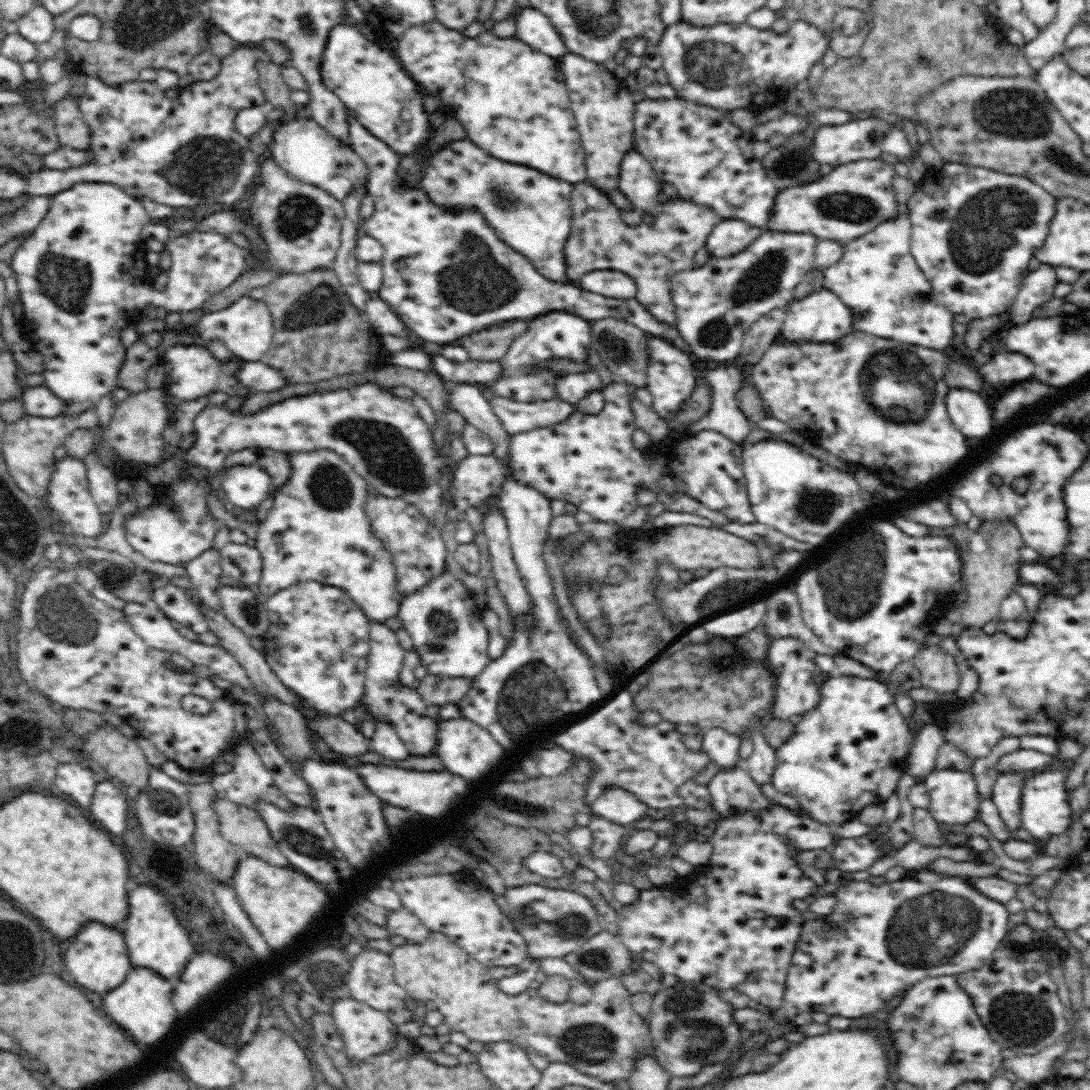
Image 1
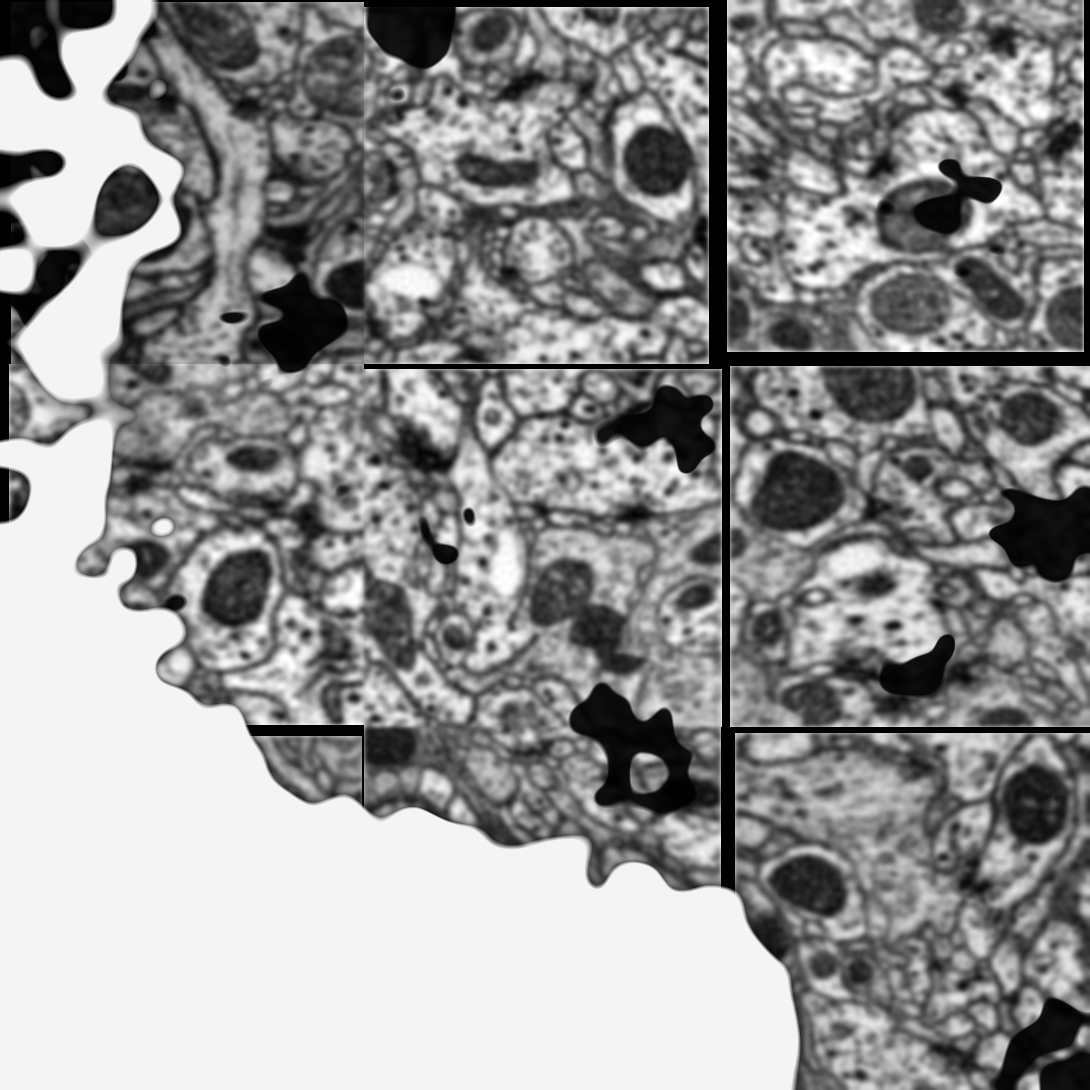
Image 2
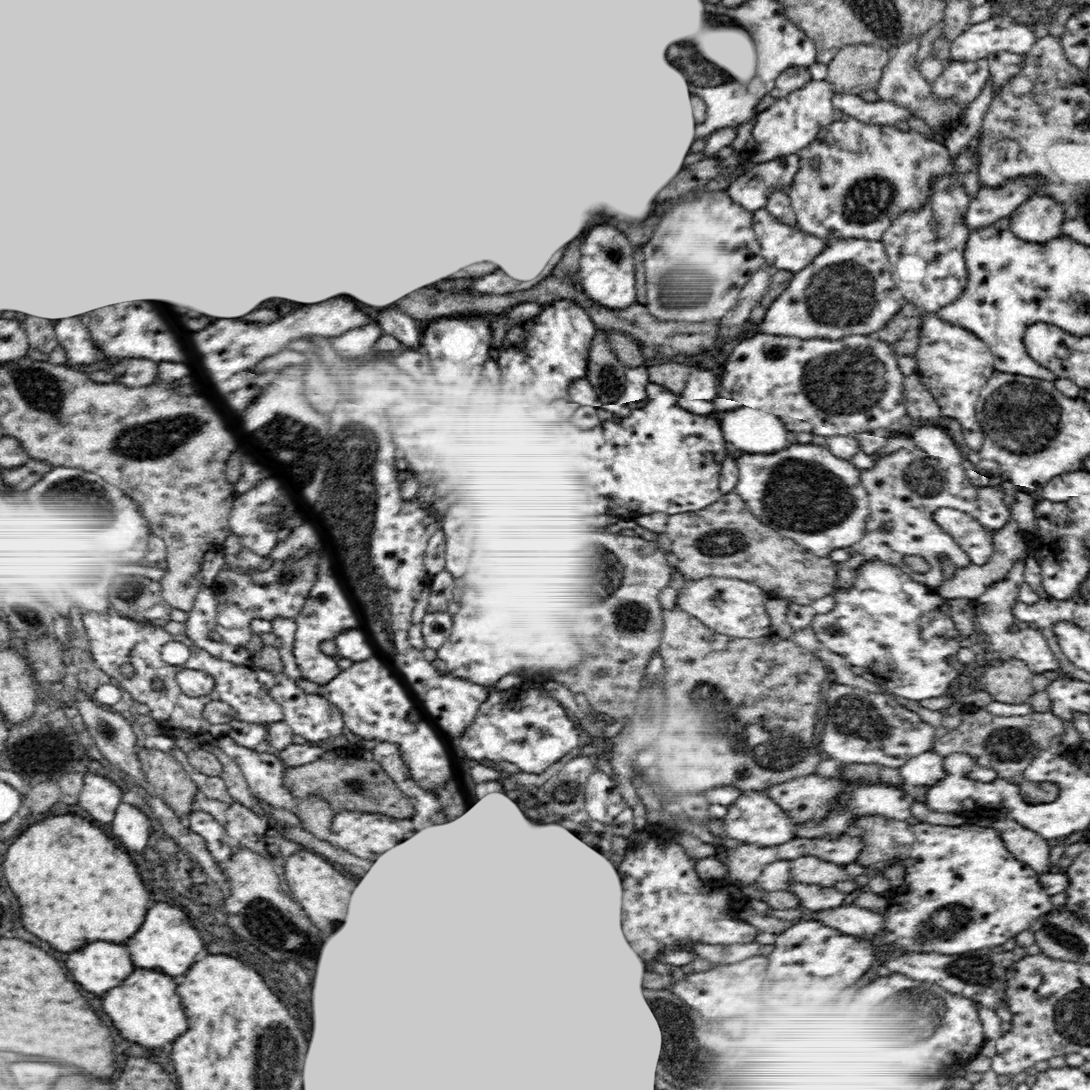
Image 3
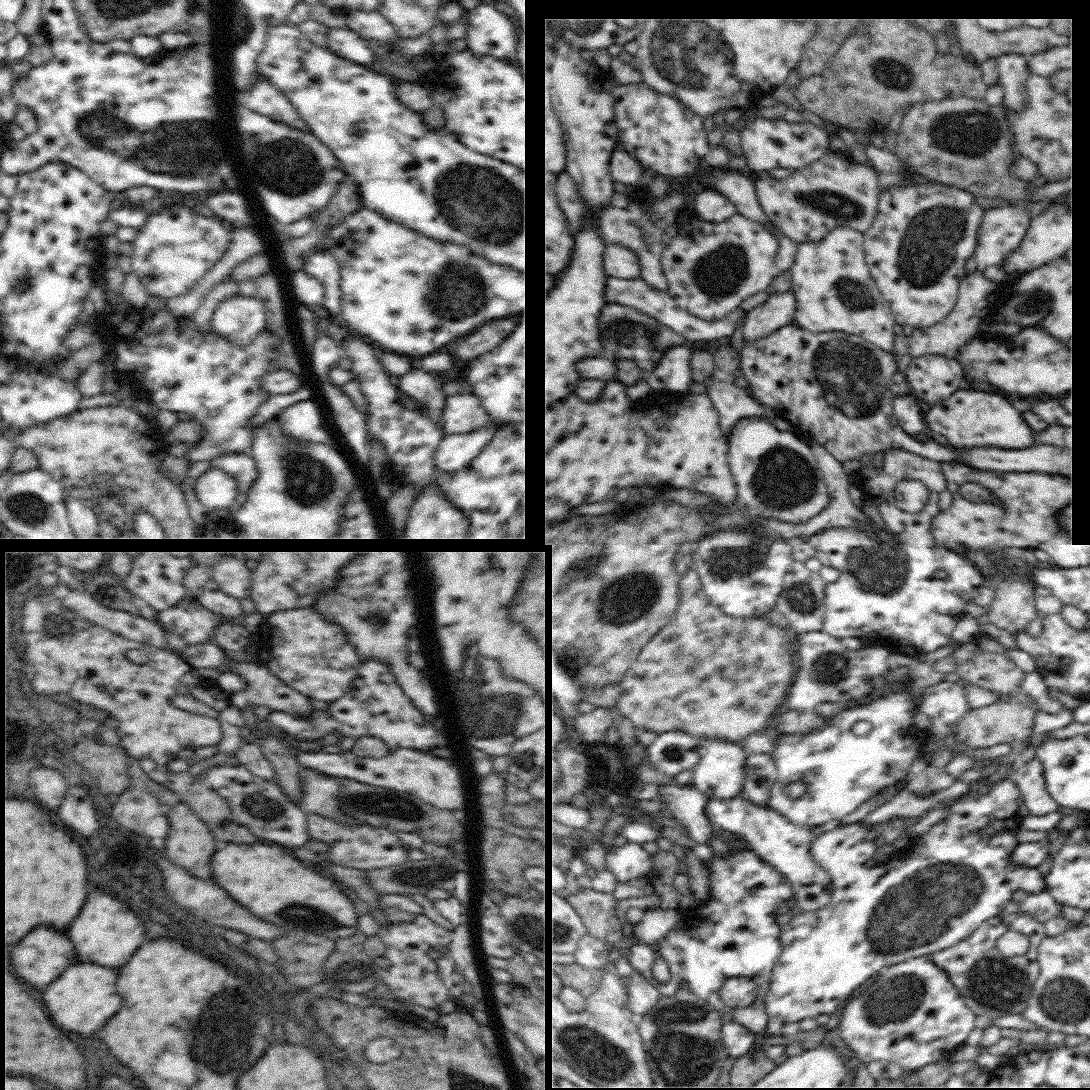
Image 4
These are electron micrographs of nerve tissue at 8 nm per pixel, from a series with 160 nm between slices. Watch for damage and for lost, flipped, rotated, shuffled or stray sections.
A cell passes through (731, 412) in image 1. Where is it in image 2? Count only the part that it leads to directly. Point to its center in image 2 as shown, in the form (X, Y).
(734, 440)

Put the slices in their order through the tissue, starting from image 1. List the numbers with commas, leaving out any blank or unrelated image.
1, 4, 2, 3

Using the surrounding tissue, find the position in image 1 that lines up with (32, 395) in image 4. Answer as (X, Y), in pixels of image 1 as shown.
(68, 386)

